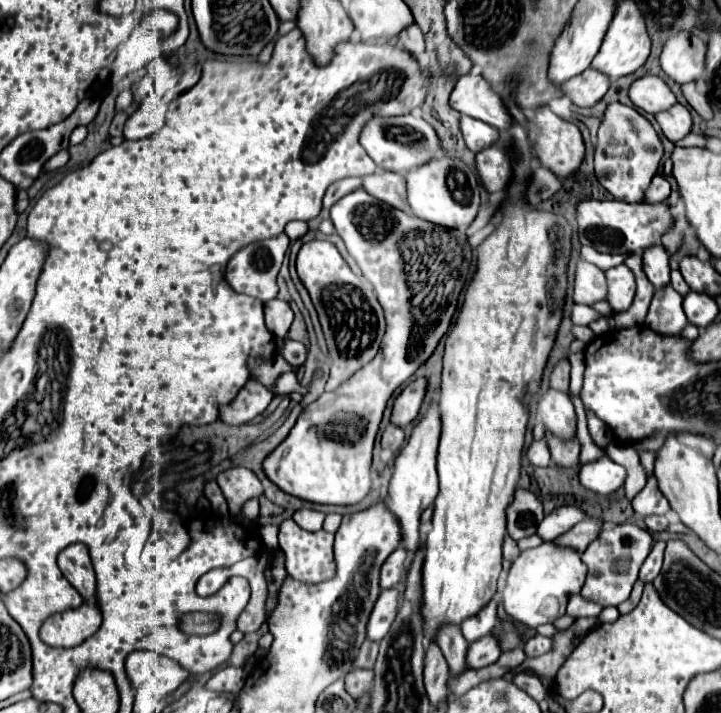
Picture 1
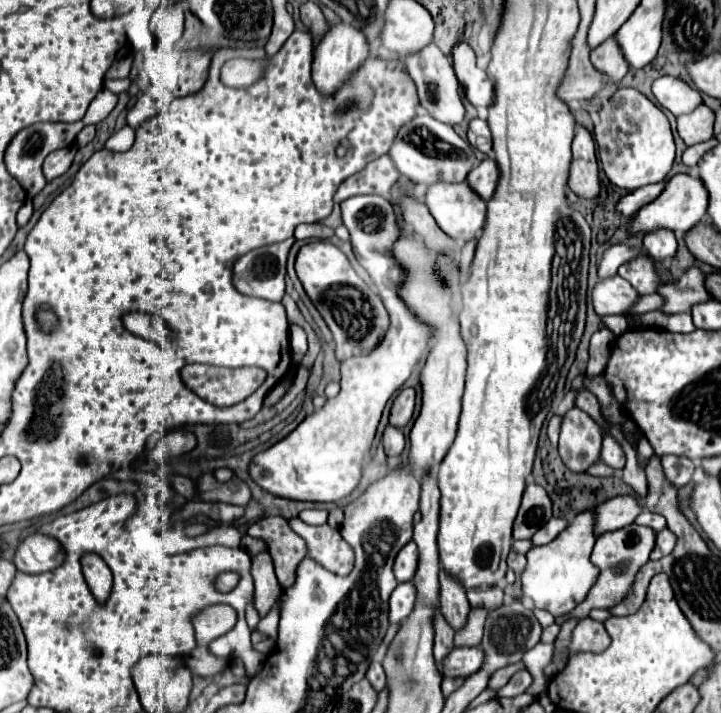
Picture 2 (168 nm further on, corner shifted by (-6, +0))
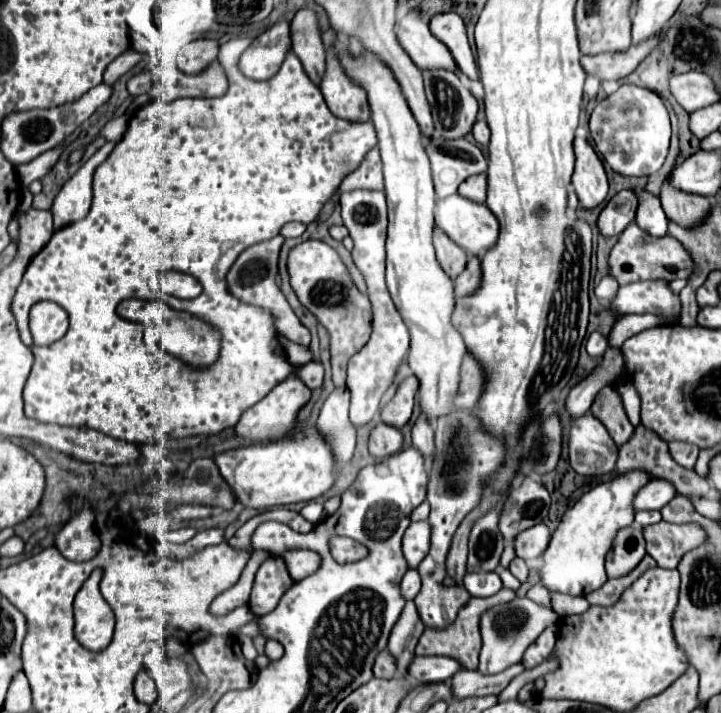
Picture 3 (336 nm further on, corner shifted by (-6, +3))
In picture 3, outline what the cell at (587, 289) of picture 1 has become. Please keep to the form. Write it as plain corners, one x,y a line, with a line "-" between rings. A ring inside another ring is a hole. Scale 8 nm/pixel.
665,280
655,282
631,282
619,286
615,298
611,300
611,312
613,314
663,314
671,318
681,310
679,296
675,296

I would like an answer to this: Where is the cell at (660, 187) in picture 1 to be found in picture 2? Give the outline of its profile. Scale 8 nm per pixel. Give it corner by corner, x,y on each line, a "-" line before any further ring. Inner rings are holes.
655,183
655,185
639,187
639,189
627,193
627,195
621,197
619,203
615,205
615,213
619,213
619,215
625,217
625,219
633,217
633,215
643,207
643,205
651,203
651,201
653,201
661,191
663,191
663,187
665,187
665,183

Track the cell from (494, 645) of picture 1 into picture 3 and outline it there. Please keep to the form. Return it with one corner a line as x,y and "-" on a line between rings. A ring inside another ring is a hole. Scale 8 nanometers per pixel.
417,656
411,662
409,676
421,684
425,684
425,682
447,682
461,668
463,666
455,658
449,658
449,656
427,656
427,658

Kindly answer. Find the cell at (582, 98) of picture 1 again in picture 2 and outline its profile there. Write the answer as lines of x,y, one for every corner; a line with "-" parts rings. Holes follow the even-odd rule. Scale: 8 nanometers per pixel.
615,35
605,39
599,47
595,47
591,51
591,63
607,75
609,83
617,83
629,71
629,63
623,57
623,51
621,51

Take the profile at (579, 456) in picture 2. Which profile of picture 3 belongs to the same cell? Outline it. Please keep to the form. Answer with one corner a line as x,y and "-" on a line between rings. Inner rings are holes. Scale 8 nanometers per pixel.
591,412
573,418
569,430
569,464
577,474
601,476
613,470
619,448

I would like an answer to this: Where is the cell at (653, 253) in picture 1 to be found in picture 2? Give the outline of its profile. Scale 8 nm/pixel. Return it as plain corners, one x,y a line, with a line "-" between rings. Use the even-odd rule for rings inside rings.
655,229
649,231
643,239
643,249
657,261
665,261
669,257
675,255
677,251
677,239
675,233
667,231
667,229

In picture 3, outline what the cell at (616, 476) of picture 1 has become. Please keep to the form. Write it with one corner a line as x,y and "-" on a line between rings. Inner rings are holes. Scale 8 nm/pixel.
605,386
597,394
597,398
591,406
591,412
597,412
597,418
603,422
603,426
613,436
613,442
617,446
625,444
633,436
635,428
631,426
631,422
625,416
625,410
621,406
621,400
619,400
615,386

